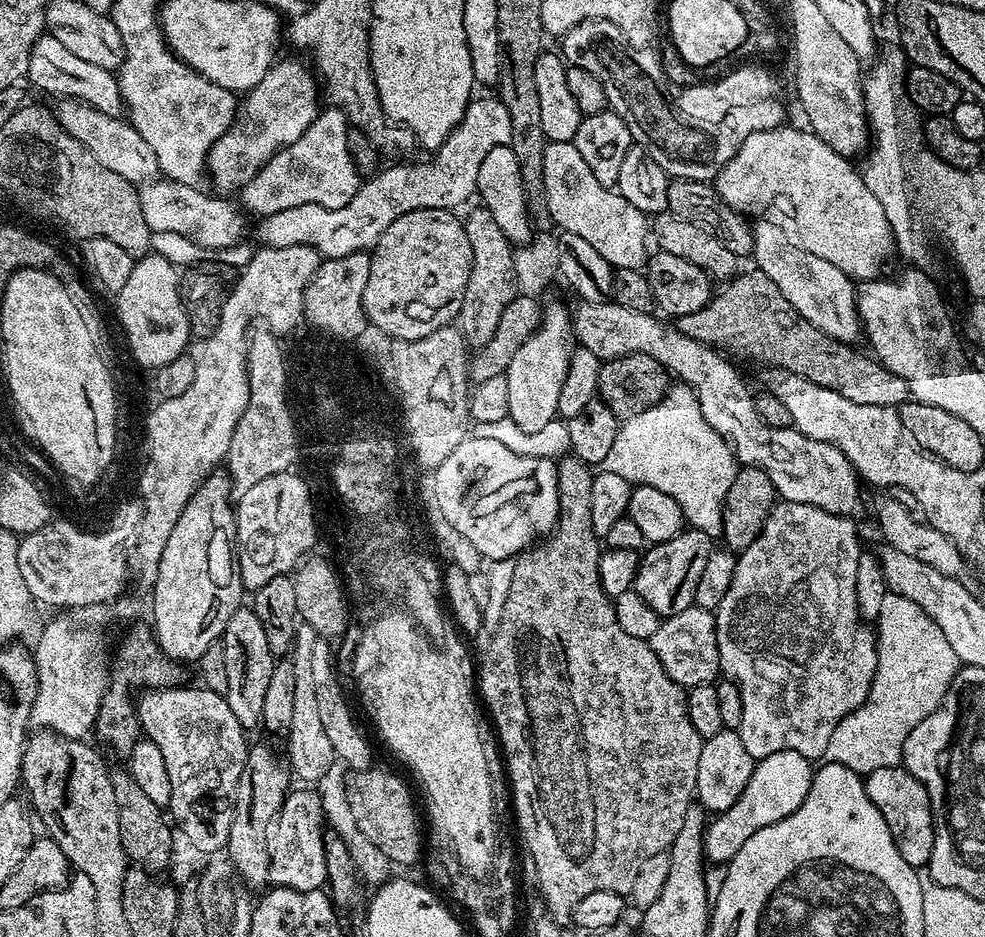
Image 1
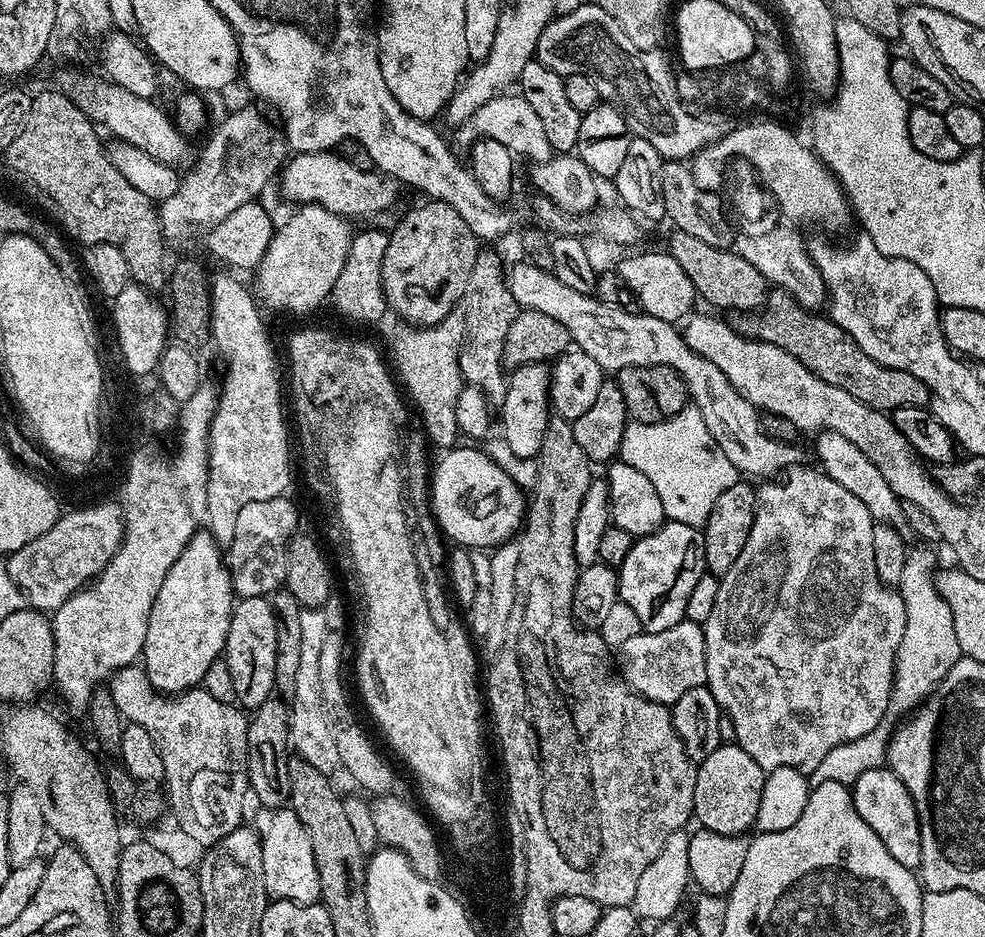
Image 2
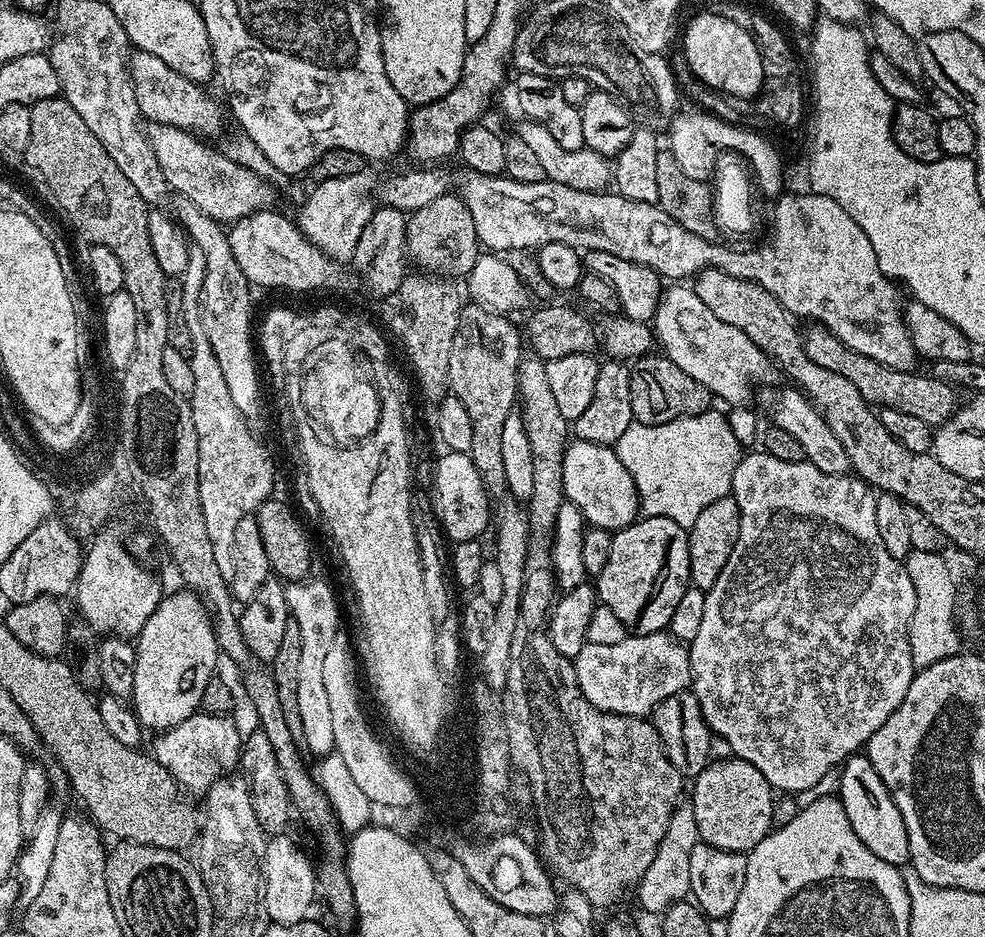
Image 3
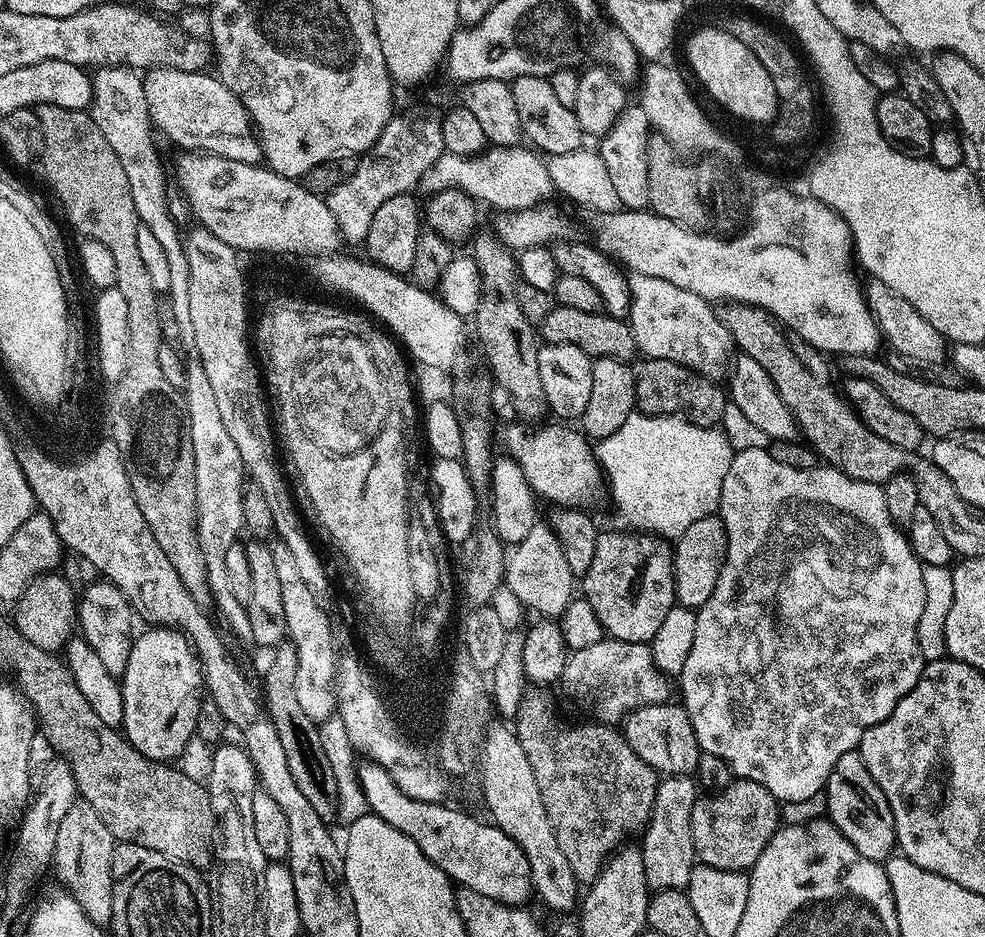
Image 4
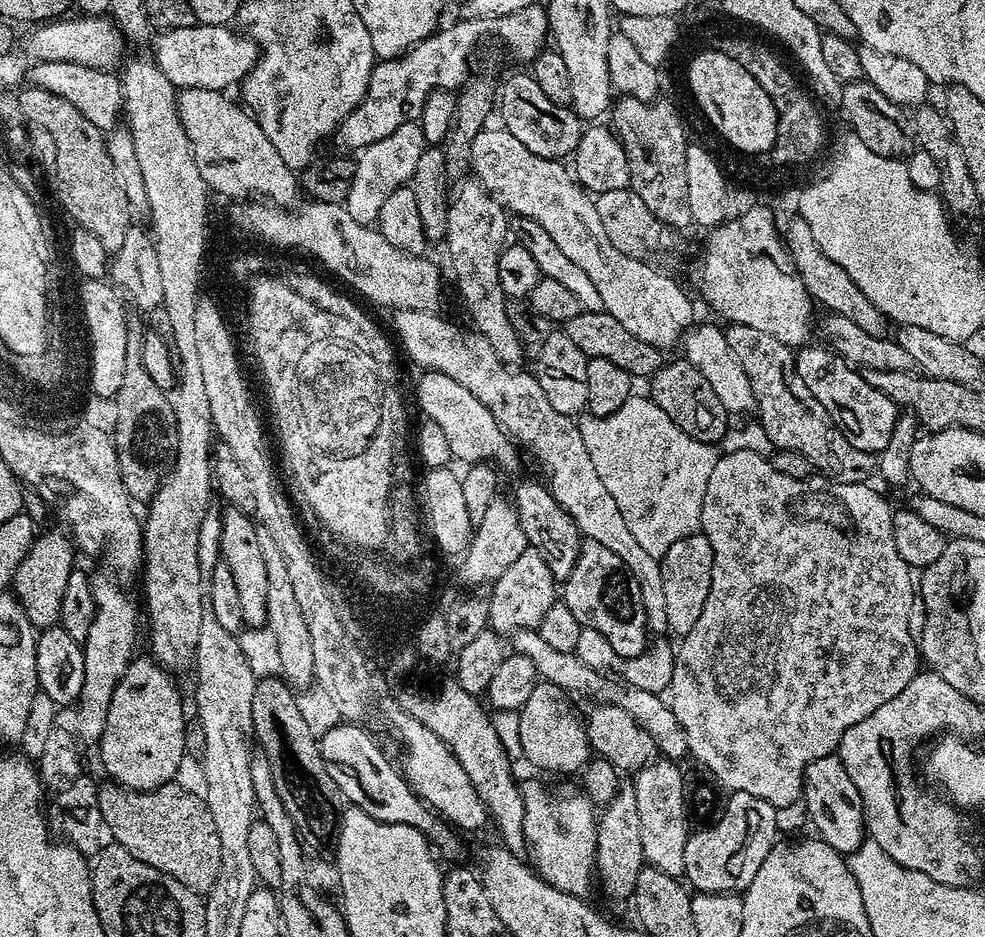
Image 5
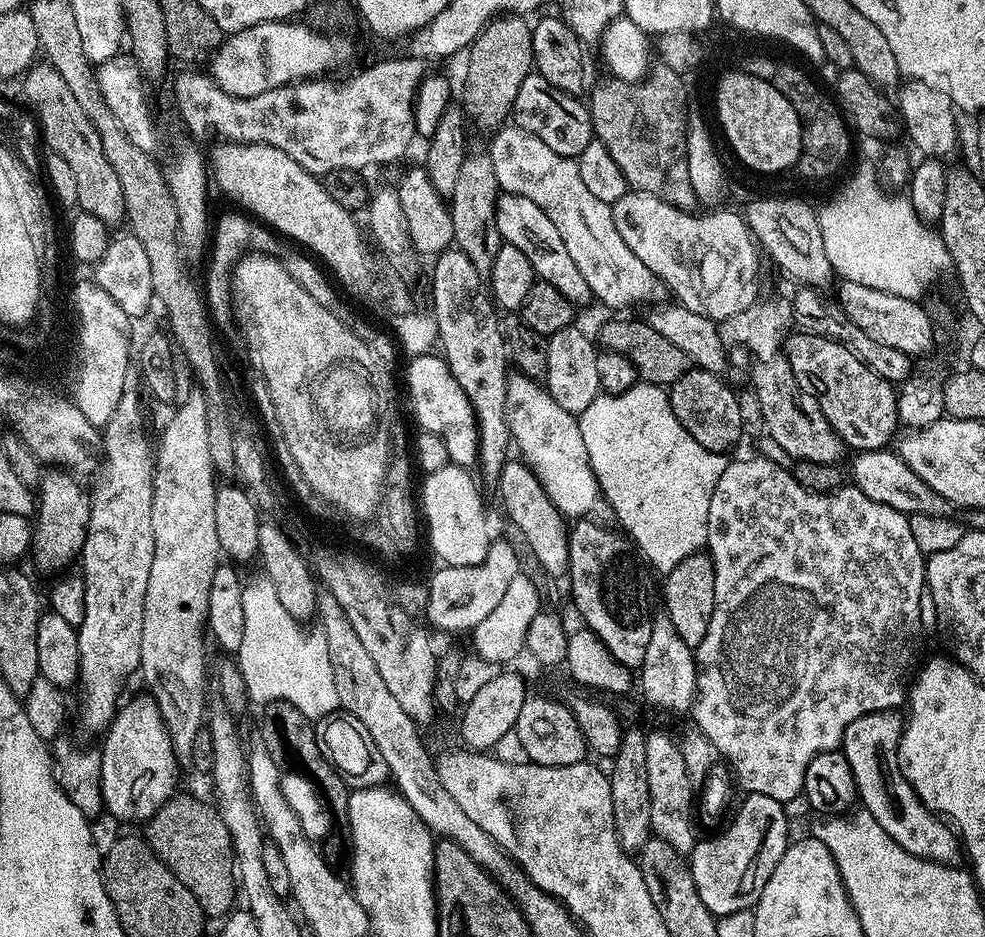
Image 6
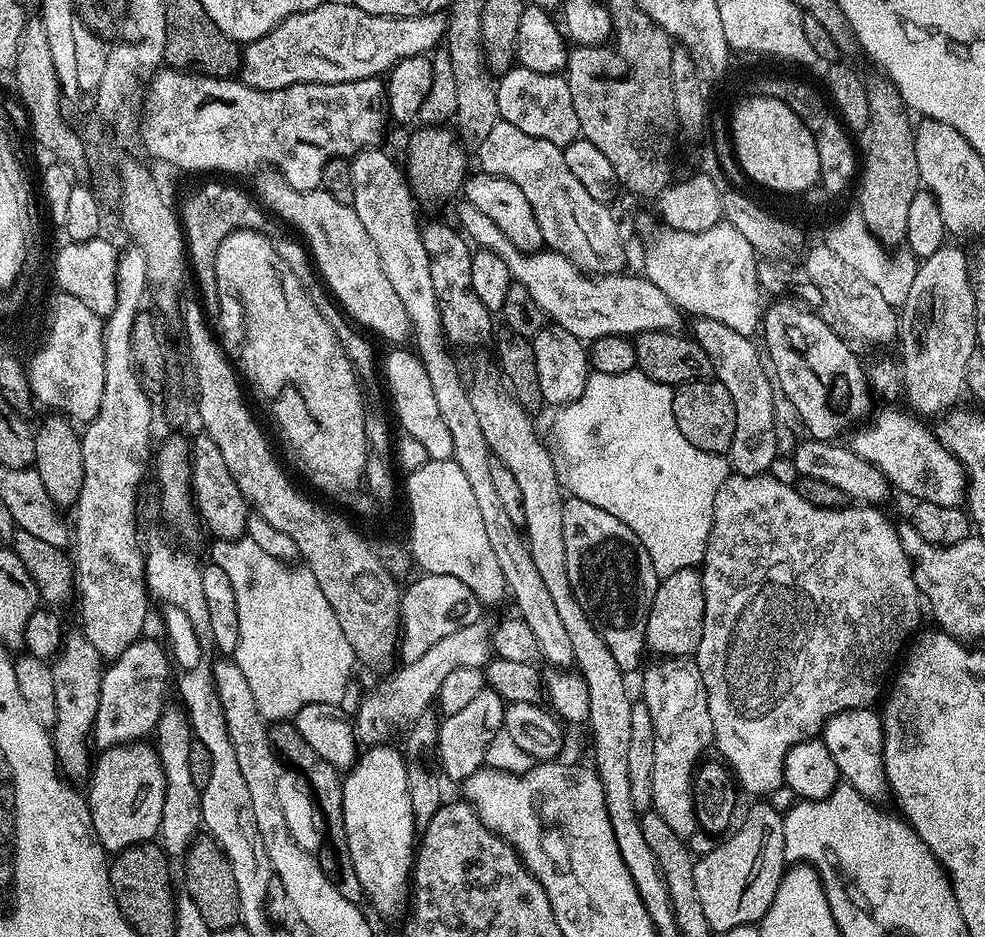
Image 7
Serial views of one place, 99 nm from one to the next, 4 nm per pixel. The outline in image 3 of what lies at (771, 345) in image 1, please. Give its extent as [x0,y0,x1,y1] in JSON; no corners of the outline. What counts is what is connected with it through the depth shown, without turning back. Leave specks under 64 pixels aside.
[804,326,958,426]

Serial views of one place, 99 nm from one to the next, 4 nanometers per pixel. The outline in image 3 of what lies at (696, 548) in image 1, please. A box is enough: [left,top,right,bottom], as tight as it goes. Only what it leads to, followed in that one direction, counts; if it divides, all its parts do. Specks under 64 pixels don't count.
[594,516,691,636]

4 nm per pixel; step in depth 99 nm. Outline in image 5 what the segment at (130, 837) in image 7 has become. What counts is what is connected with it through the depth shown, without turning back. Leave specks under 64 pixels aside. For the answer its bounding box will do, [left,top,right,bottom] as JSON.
[98,659,186,792]

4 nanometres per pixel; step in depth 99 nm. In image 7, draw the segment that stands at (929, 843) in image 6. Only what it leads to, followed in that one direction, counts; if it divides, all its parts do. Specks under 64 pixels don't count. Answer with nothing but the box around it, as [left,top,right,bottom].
[822,707,889,805]

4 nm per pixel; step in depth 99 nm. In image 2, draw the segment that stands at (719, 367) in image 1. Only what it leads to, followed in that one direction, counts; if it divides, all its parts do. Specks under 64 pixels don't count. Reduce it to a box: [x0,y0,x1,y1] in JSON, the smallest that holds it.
[506,260,797,478]

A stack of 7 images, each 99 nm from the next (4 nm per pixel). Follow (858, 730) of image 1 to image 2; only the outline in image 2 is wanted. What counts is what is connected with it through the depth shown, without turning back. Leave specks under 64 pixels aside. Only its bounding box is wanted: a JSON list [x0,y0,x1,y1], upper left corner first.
[807,547,962,789]

